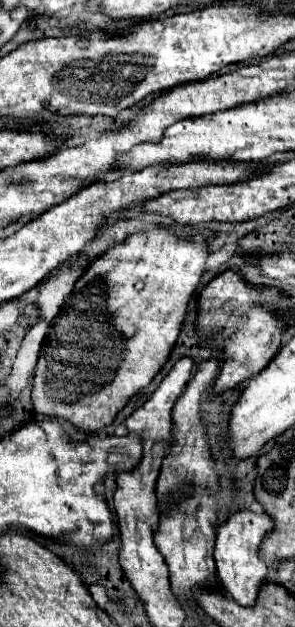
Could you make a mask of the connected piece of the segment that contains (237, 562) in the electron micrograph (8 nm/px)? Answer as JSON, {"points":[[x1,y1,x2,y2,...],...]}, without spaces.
{"points":[[249,509,233,513,225,523,217,527,217,543,215,543,215,563,217,575,229,591,229,595,243,607,251,607,257,599,257,589,265,581,267,565,259,559,259,545,267,533,275,529,273,519,267,513,253,513]]}

